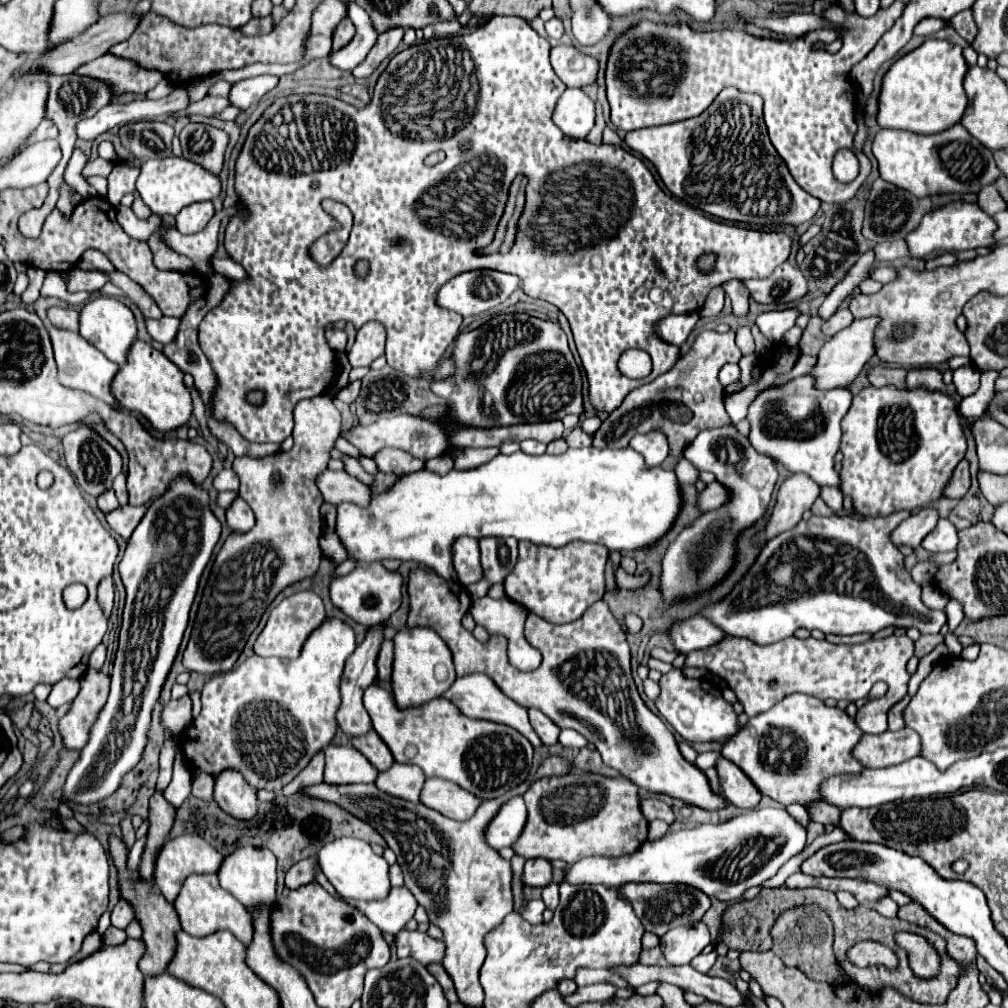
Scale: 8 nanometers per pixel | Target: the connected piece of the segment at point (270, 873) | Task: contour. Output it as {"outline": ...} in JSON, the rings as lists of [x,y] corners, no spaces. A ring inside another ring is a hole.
{"outline":[[[238,848],[234,854],[224,858],[218,870],[218,878],[220,886],[230,892],[240,904],[244,904],[244,908],[248,908],[250,912],[272,908],[276,902],[276,856],[268,848]]]}

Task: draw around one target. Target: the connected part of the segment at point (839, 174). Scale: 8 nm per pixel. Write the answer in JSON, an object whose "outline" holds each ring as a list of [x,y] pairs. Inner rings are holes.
{"outline":[[[841,149],[834,156],[834,162],[832,162],[832,170],[834,170],[834,176],[840,180],[840,182],[852,182],[860,170],[860,164],[858,164],[858,158],[853,150]]]}

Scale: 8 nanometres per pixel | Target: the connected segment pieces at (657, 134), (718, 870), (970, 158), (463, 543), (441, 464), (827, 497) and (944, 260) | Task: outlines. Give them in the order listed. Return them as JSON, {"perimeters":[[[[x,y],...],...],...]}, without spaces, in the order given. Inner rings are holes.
{"perimeters":[[[[724,88],[718,94],[718,98],[712,102],[712,106],[700,116],[658,126],[658,128],[642,128],[634,132],[626,132],[624,142],[628,148],[642,154],[654,164],[666,188],[676,198],[720,220],[748,224],[756,228],[776,228],[780,224],[800,226],[802,222],[814,220],[822,204],[818,198],[810,196],[796,184],[780,154],[776,150],[772,152],[772,144],[768,142],[766,124],[762,118],[762,98],[758,94],[744,94],[736,88]]],[[[754,808],[728,822],[702,824],[690,830],[666,834],[654,842],[642,842],[634,854],[620,858],[584,858],[566,872],[570,884],[620,886],[628,882],[680,882],[724,902],[738,900],[748,888],[762,886],[784,862],[806,846],[806,828],[786,808]]],[[[962,124],[940,134],[920,136],[904,130],[880,130],[874,138],[872,152],[878,160],[880,176],[900,186],[916,198],[932,194],[980,194],[984,186],[992,186],[1000,178],[1000,168],[992,158],[992,150],[976,142]]],[[[458,538],[452,544],[452,562],[458,574],[458,580],[468,586],[480,580],[482,566],[480,566],[480,552],[478,540],[474,538]]],[[[442,454],[442,456],[426,460],[424,468],[430,470],[430,472],[434,472],[434,474],[446,474],[448,470],[452,470],[452,460],[448,458],[448,454]]],[[[820,486],[820,498],[834,510],[840,512],[842,510],[842,494],[838,488],[834,486]]],[[[944,254],[936,259],[928,260],[928,262],[926,262],[926,268],[928,268],[928,270],[934,270],[934,268],[940,266],[952,266],[956,264],[957,261],[958,258],[953,254]]]]}

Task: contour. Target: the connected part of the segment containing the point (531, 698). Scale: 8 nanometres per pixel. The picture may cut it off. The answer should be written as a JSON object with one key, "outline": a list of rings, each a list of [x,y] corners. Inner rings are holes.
{"outline":[[[412,570],[408,594],[408,628],[430,626],[438,632],[452,650],[458,676],[484,672],[520,706],[538,708],[556,726],[580,732],[596,746],[606,766],[618,770],[638,788],[654,794],[668,794],[706,812],[728,808],[728,800],[712,790],[706,774],[696,764],[684,760],[674,734],[666,728],[662,718],[650,712],[642,702],[630,672],[626,634],[602,600],[592,604],[582,618],[568,624],[552,624],[536,614],[528,614],[524,636],[542,652],[542,664],[532,672],[520,672],[508,662],[504,636],[490,636],[490,640],[482,644],[460,624],[470,604],[470,596],[462,584],[448,582],[434,572]]]}

